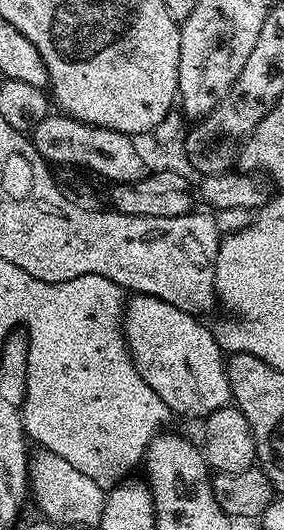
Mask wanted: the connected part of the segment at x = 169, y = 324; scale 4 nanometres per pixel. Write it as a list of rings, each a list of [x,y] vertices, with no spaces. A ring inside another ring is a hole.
[[[132,294],[122,319],[124,341],[142,380],[158,392],[173,415],[189,414],[197,420],[229,405],[232,398],[225,351],[216,342],[215,333],[200,322],[197,315],[182,312],[149,294]]]

